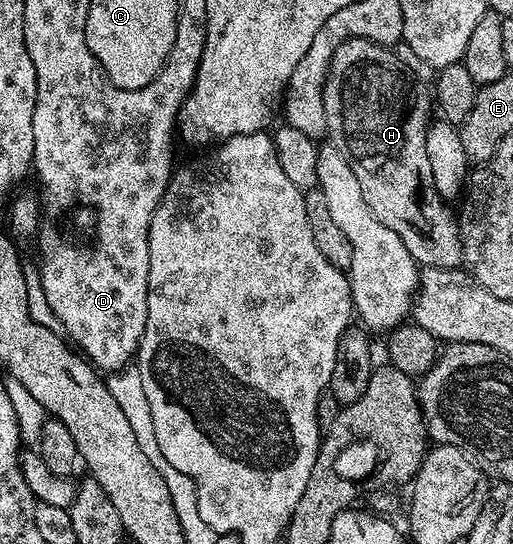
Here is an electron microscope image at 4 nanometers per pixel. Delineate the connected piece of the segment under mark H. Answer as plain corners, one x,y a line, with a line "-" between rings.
349,39
344,41
344,45
340,45
340,49
336,49
336,53
330,62
330,73
326,77
326,89
324,92
324,113
326,114
326,129
329,142
337,147
338,152
348,161
352,173
356,173
356,181
360,181
360,193
364,193
364,201
368,201
368,209
372,209
375,217
384,225
388,225
388,229
392,229
392,233
396,233
396,237
400,237
400,241
404,241
408,253
412,253
414,262
423,268
439,267
448,271
463,266
462,242
460,241
458,220
455,212
453,210
450,212
451,204
439,196
437,189
431,186
428,149
425,148
427,128
432,123
430,111
432,115
432,95
427,84
418,80
413,72
408,70
397,59
395,52
391,48
381,47
367,39

